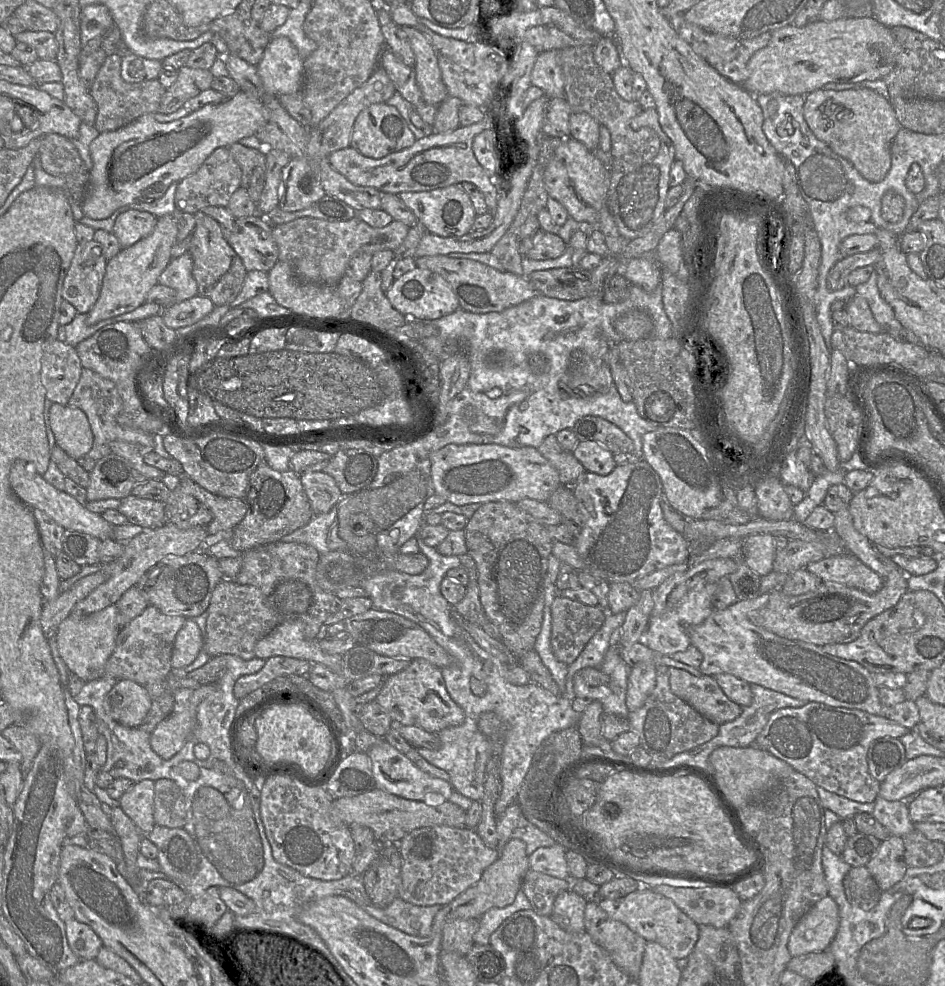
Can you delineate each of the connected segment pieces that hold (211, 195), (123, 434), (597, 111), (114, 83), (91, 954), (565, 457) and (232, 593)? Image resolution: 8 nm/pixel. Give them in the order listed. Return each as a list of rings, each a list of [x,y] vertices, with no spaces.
[[[228,147],[215,149],[190,176],[177,186],[175,205],[178,212],[197,214],[208,206],[227,207],[232,194],[241,186],[242,171]]]
[[[82,369],[80,380],[67,405],[80,409],[86,415],[93,434],[90,451],[76,460],[85,471],[90,472],[97,461],[107,455],[115,454],[128,461],[131,467],[140,474],[141,479],[162,480],[165,473],[146,464],[143,459],[143,456],[154,450],[153,435],[140,430],[123,428],[117,423],[116,417],[122,409],[122,398],[111,380],[89,369]]]
[[[582,45],[559,50],[559,64],[564,78],[565,99],[572,113],[587,113],[600,125],[606,126],[611,134],[609,159],[622,159],[628,163],[651,162],[660,149],[657,133],[650,127],[633,130],[631,120],[643,112],[638,100],[625,101],[617,93],[611,74],[602,70],[594,60],[594,46]]]
[[[122,53],[108,55],[101,66],[89,93],[97,104],[95,127],[102,133],[114,131],[148,113],[159,113],[158,109],[166,88],[158,79],[139,83],[128,83],[121,77]]]
[[[73,918],[65,922],[65,929],[69,946],[79,960],[96,959],[103,942],[89,925]]]
[[[555,434],[548,435],[538,450],[556,468],[561,484],[573,486],[579,477],[586,472],[572,452],[562,449]]]
[[[225,577],[213,590],[207,612],[202,650],[210,657],[230,654],[251,660],[257,642],[280,624],[280,617],[267,605],[258,587],[241,585]]]

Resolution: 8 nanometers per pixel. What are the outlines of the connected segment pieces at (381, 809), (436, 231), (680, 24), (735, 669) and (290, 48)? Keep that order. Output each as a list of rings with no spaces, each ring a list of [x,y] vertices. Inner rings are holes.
[[[378,787],[358,796],[335,799],[332,806],[334,815],[343,823],[347,826],[362,825],[370,828],[380,844],[398,844],[405,835],[423,827],[466,827],[466,811],[449,800],[440,805],[430,806],[422,801],[395,796]]]
[[[461,184],[425,192],[402,192],[401,201],[414,213],[418,224],[426,232],[440,237],[463,236],[473,230],[476,217],[475,209],[469,195]]]
[[[677,14],[670,23],[678,35],[707,63],[715,68],[720,75],[735,84],[743,84],[748,78],[747,64],[758,50],[766,47],[771,39],[771,32],[765,32],[751,39],[736,39],[705,31],[701,27],[685,20],[684,14]]]
[[[769,593],[740,600],[724,610],[714,610],[702,623],[689,629],[691,645],[703,655],[699,667],[703,675],[713,677],[728,673],[749,684],[757,684],[793,698],[861,710],[895,721],[909,730],[916,730],[919,722],[916,703],[905,700],[895,706],[882,705],[873,675],[859,663],[829,655],[822,647],[811,643],[780,637],[751,623],[749,613],[761,609],[768,601]]]
[[[287,37],[270,38],[256,66],[265,90],[277,97],[301,92],[304,59]]]

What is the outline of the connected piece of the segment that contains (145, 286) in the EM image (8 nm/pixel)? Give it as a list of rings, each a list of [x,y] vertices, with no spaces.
[[[173,216],[160,217],[150,235],[130,247],[122,248],[115,257],[108,260],[99,298],[87,313],[87,325],[91,326],[131,312],[146,302],[147,294],[158,284],[160,275],[172,260],[171,249],[177,233],[177,224]]]

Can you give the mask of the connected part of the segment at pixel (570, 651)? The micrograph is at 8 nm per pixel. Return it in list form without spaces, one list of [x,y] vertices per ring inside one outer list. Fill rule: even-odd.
[[[558,595],[551,605],[551,647],[556,658],[570,665],[603,625],[608,609]]]

